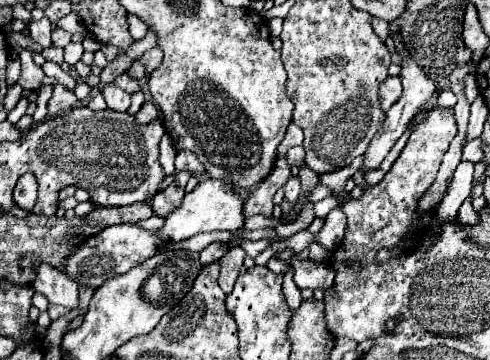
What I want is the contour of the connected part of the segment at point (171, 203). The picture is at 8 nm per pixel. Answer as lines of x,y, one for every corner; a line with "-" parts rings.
180,171
176,175
176,179
174,179
172,185
168,185
166,189
162,189
162,191
158,191
154,195
154,199
150,201
152,209
154,209
154,215
164,217
164,215
168,215
170,211
174,211
182,203
184,187
186,187
188,179
190,179
190,173
188,171

